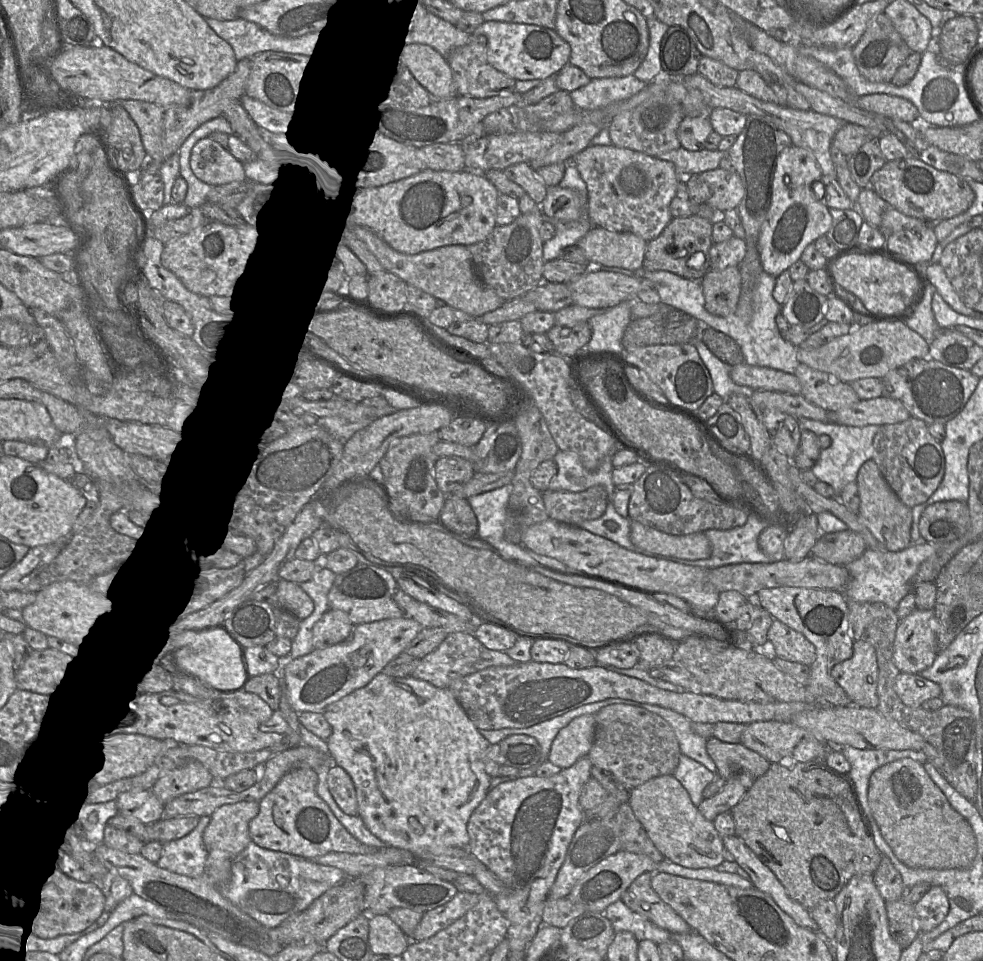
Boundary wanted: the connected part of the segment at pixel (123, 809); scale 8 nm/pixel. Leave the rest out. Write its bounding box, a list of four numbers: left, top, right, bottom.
[116,790,165,825]

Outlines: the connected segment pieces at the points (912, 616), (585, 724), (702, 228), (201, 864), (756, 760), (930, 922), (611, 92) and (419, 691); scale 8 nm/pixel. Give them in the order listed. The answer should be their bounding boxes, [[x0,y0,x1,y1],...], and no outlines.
[[893,608,937,674],[548,714,595,769],[644,214,712,280],[156,816,210,877],[707,736,771,781],[914,885,949,934],[570,74,645,110],[322,672,492,855]]

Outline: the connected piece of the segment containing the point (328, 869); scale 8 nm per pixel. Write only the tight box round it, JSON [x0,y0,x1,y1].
[223,840,347,928]

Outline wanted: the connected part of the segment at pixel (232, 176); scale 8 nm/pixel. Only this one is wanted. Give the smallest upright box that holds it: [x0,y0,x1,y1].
[190,137,246,186]

